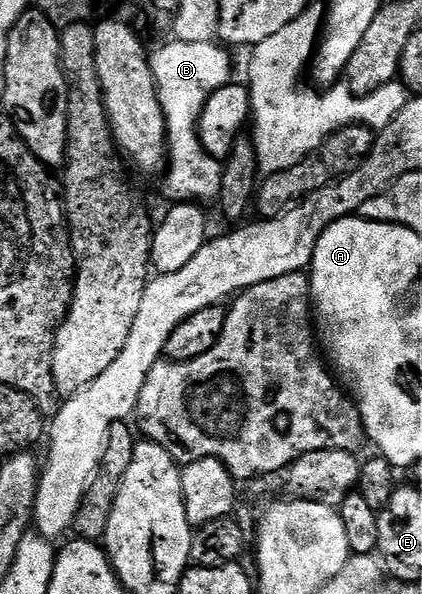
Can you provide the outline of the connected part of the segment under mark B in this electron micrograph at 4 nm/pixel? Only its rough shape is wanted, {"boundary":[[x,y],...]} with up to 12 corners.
{"boundary":[[216,42],[150,56],[168,131],[164,192],[216,202],[224,165],[202,146],[208,96],[229,83]]}

